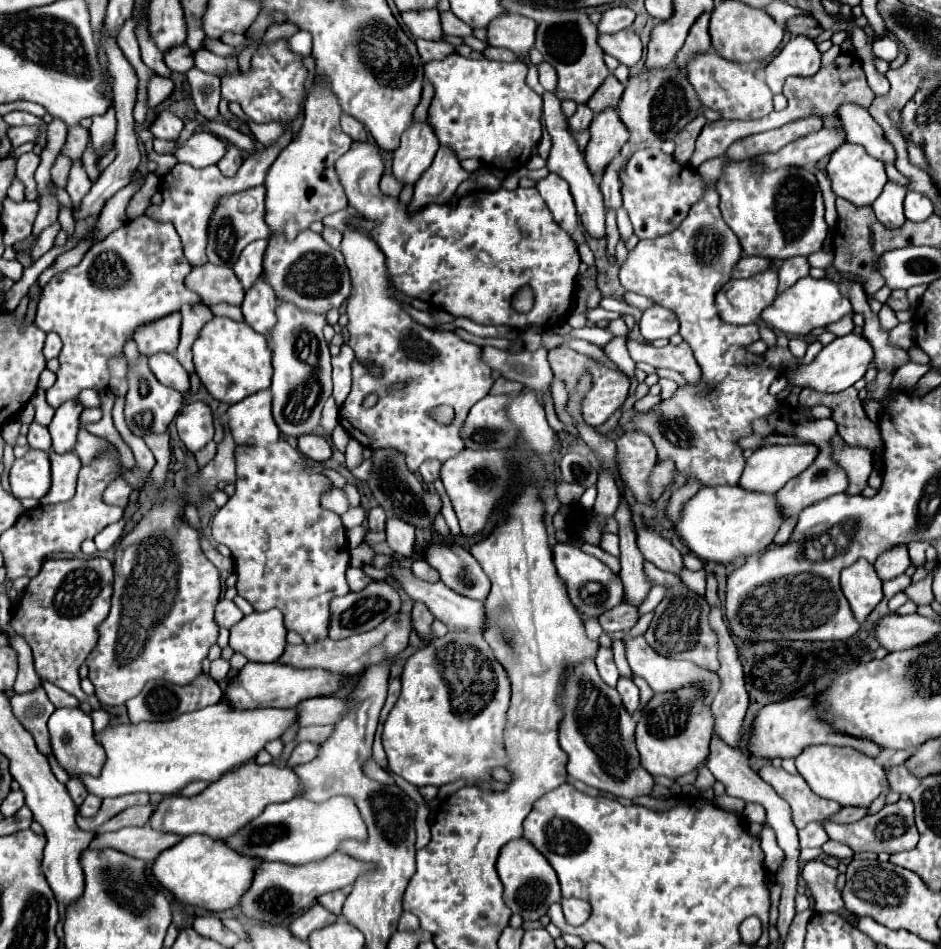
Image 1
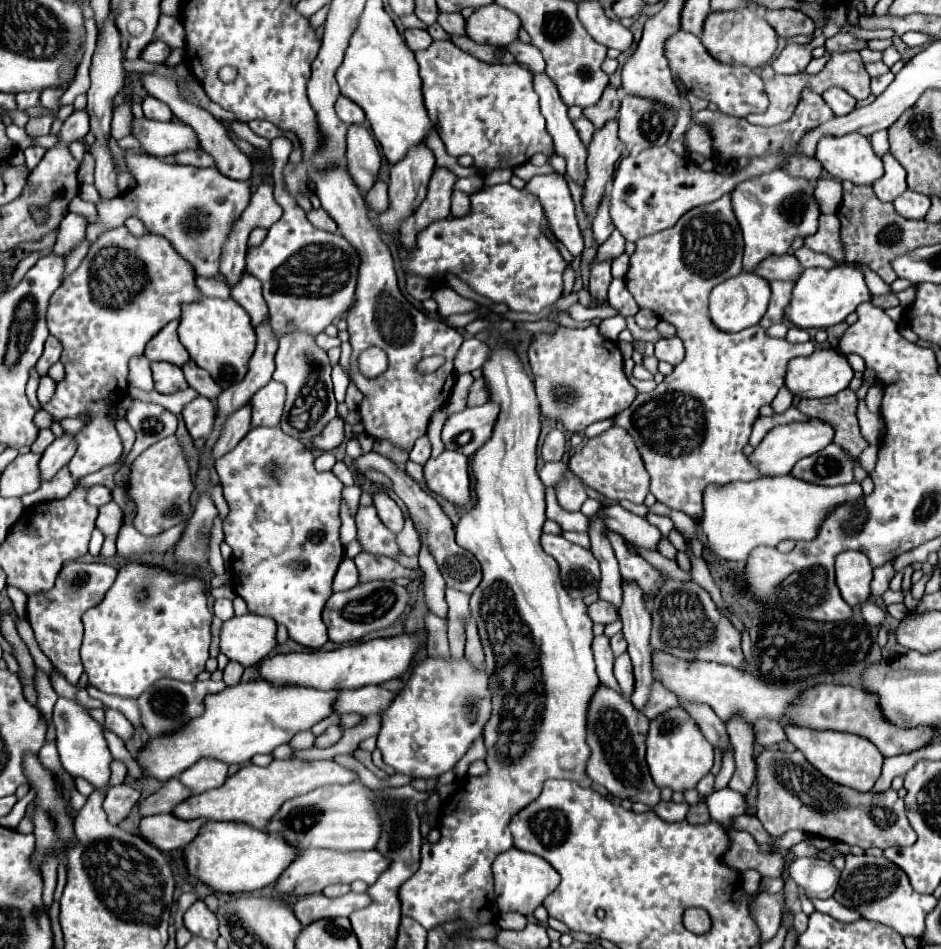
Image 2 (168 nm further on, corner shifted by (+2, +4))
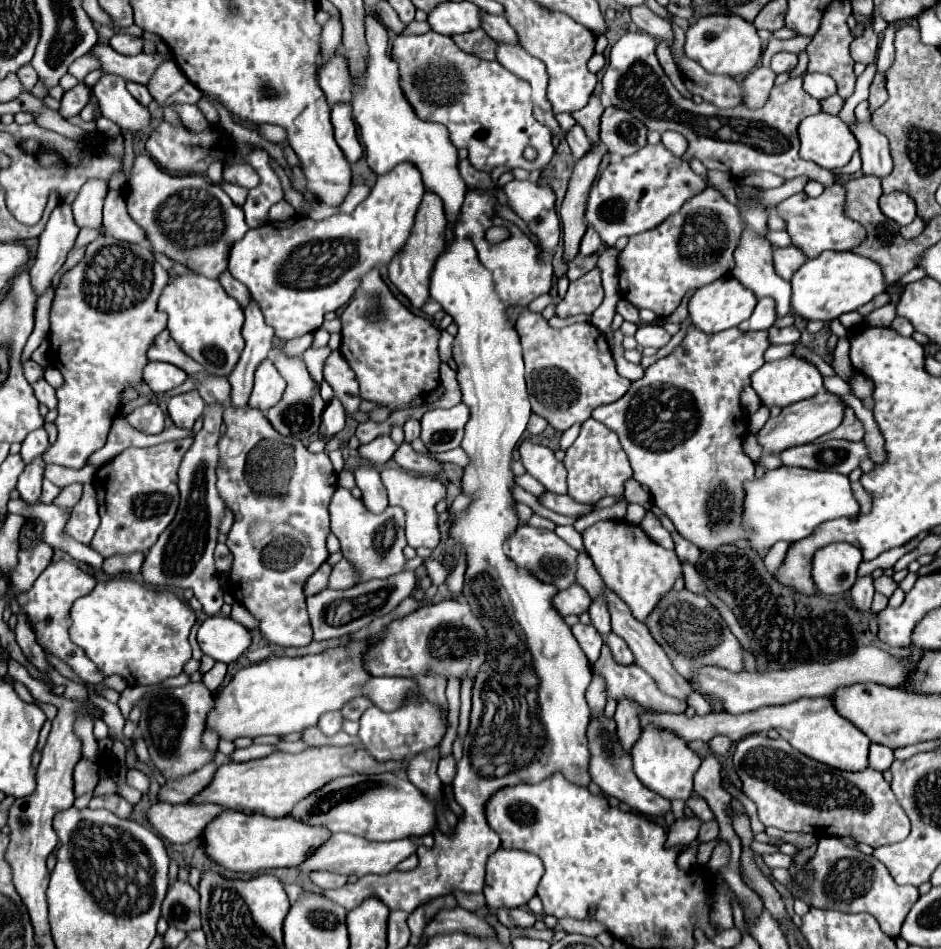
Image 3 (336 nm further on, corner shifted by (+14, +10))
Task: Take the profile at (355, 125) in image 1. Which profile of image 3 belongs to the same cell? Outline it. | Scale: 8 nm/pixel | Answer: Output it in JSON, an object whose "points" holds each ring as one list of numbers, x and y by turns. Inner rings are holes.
{"points":[[334,54,318,72,320,88,326,94,326,100,330,106,334,104,350,104,352,92,350,92,350,72,346,58,342,54]]}

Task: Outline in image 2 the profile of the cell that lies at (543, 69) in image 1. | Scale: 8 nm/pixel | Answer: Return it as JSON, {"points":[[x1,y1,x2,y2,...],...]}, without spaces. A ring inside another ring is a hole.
{"points":[[514,40,512,44,506,46,506,50,510,50,510,54,516,58,518,64,526,66,528,70,532,72,544,72,546,64,544,64,544,58,540,54,540,50,532,44,524,44,520,40]]}

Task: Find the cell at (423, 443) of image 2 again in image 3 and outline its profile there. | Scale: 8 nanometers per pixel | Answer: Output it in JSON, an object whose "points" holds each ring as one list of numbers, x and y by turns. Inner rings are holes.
{"points":[[408,420,406,424,404,424,404,442,412,442,412,440,416,440,420,436,420,422,418,420]]}

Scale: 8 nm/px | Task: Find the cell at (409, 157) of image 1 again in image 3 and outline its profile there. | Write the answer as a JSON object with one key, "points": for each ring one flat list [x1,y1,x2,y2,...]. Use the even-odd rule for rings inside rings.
{"points":[[402,162,378,176,370,196,352,214,334,214,326,220,294,216,248,230,230,250,228,270,250,290,278,338,292,340,316,332,326,312,348,304,368,270,388,264,400,252,424,192,418,168]]}

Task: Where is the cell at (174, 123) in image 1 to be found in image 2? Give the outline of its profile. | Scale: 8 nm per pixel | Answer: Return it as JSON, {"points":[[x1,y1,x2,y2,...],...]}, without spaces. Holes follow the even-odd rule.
{"points":[[146,96,146,98,144,98,144,102,142,102,142,110,144,110,144,116,146,116,146,118,164,120,164,122,172,120,172,112,170,112,170,108,168,108,164,102,154,100,154,96]]}

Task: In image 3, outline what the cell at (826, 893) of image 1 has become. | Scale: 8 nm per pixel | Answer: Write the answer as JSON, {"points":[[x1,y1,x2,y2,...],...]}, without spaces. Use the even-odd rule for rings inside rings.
{"points":[[782,852,764,856,764,862,766,862,766,866,770,866,770,868,786,868,786,870,790,870,790,868,794,866,792,856,786,856,786,854,782,854]]}

